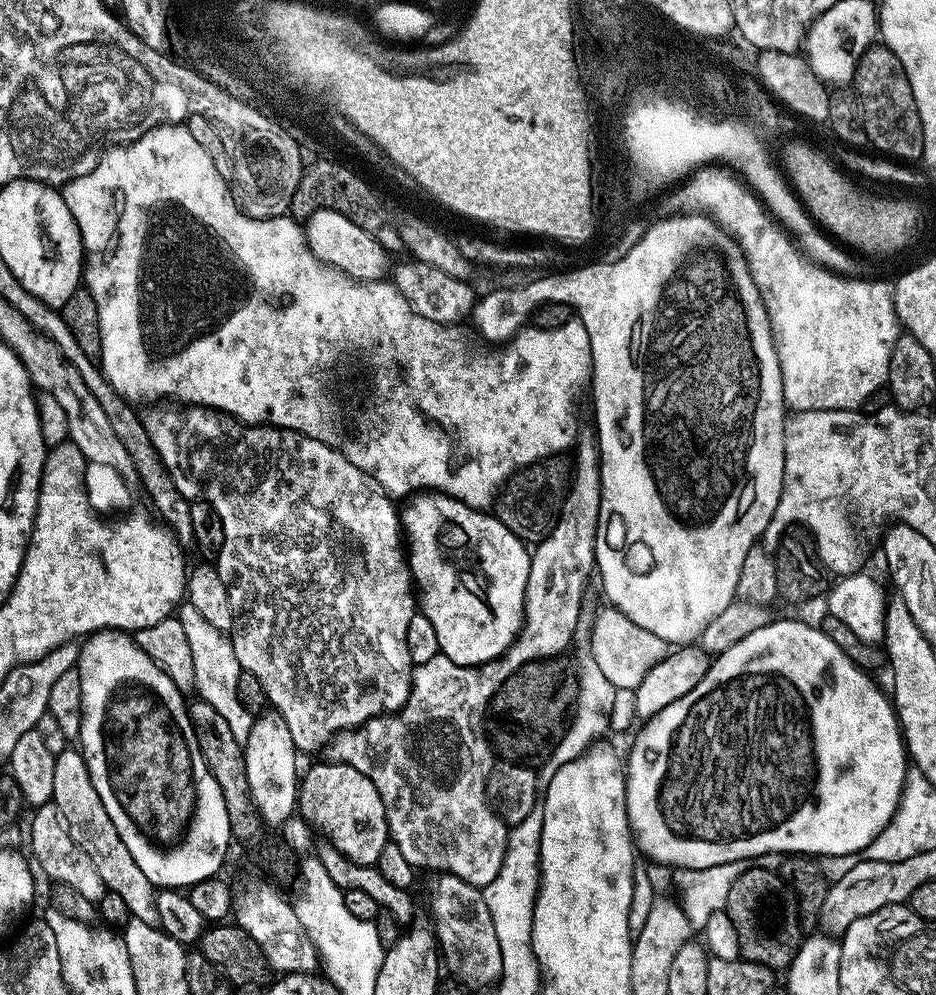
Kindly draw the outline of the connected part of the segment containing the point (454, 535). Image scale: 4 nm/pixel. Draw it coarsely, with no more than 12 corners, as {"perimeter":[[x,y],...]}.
{"perimeter":[[420,490],[398,512],[439,651],[476,665],[476,536],[498,518]]}

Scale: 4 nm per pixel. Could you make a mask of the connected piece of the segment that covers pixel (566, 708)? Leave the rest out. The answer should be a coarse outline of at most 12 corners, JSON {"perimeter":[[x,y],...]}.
{"perimeter":[[563,655],[502,682],[482,728],[495,755],[540,766],[580,694]]}

